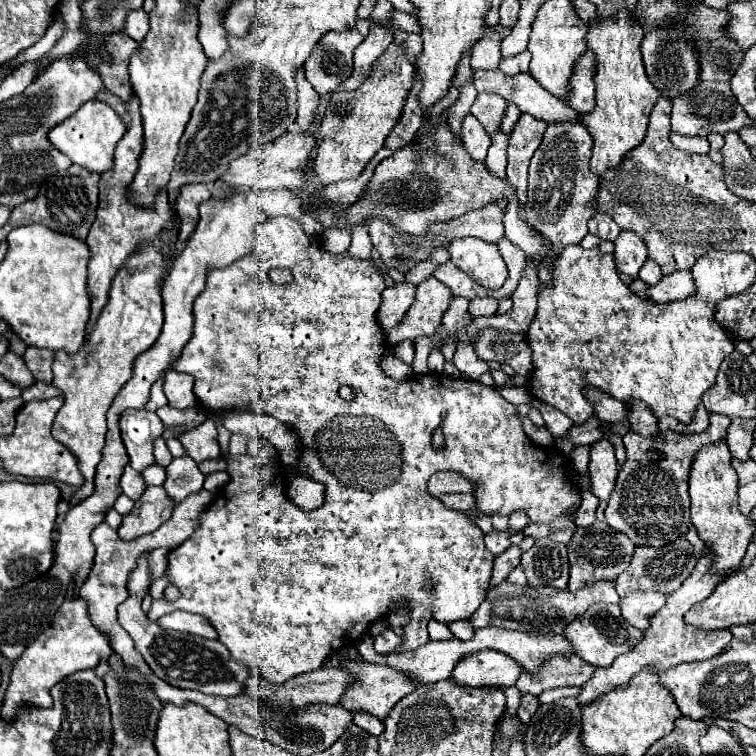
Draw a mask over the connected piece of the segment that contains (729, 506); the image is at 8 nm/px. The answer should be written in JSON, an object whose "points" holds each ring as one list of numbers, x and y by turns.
{"points":[[725,440,701,448,701,452,695,456,689,476,689,496,691,496,691,522,699,538,709,548,711,556,709,570,711,572,735,570,747,552,747,546,755,532,755,524,751,524,751,520,747,520,747,516,739,512,737,474,731,466,731,454]]}

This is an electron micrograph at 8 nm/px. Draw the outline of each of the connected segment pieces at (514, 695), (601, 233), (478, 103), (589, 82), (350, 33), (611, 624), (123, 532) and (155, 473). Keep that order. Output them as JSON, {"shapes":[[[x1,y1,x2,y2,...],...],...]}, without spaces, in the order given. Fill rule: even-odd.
{"shapes":[[[515,686,501,688,501,690,503,690,503,692,505,692,505,696,507,696,507,712,509,712,511,716,515,716,515,714,517,714,517,708,519,708,519,700,521,700,519,690,517,690]],[[597,214,597,216,591,218,589,232,595,234,595,236,599,236,600,240,604,240,604,238,615,238,615,234,619,234,621,228,611,220,611,216]],[[479,93,470,112,491,136,500,130,507,105,507,101,498,94]],[[587,50,581,60,575,64,575,72,571,76,571,98,569,106,577,112,591,112,595,108,595,72,597,72,597,58,591,50]],[[357,28,327,32,305,60,305,78,319,94,333,92,353,72,353,50,363,42]],[[597,602,593,606,589,606,589,610,585,614,577,616,571,624,567,624,565,638,571,640,571,644,575,646,575,654,579,658,583,658,585,662,589,662,595,668,609,668,619,654,625,654,635,644,639,644,639,640,643,638,643,632,625,624,625,620,621,616,621,608,617,604]],[[147,486,133,510,123,516,119,526,119,538,125,542,137,540,143,534,155,532,163,522,171,518,173,504,161,486]],[[151,464,147,470,141,472,147,484,163,484,165,480,165,468,159,468,157,464]]]}

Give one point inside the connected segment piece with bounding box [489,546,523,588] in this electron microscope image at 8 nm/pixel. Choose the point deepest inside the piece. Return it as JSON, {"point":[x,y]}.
{"point":[509,560]}

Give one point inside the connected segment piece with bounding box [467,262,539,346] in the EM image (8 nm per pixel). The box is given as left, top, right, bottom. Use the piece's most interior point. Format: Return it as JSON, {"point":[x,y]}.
{"point":[518,319]}

